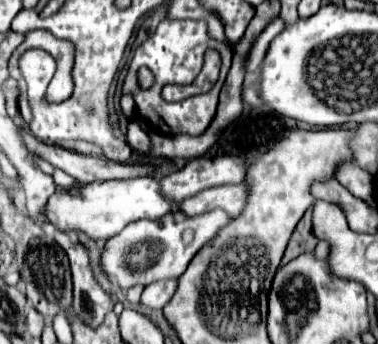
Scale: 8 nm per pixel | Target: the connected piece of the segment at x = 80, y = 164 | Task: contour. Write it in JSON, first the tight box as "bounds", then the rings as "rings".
{"bounds":[19,128,151,184],"rings":[[[19,128],[19,136],[23,144],[29,148],[31,156],[47,160],[55,168],[61,168],[69,176],[77,178],[81,184],[105,182],[105,180],[115,180],[115,178],[123,180],[123,178],[151,174],[149,166],[127,166],[127,164],[119,164],[107,158],[83,156],[83,154],[77,154],[77,152],[71,152],[53,144],[45,144],[23,128]]]}

